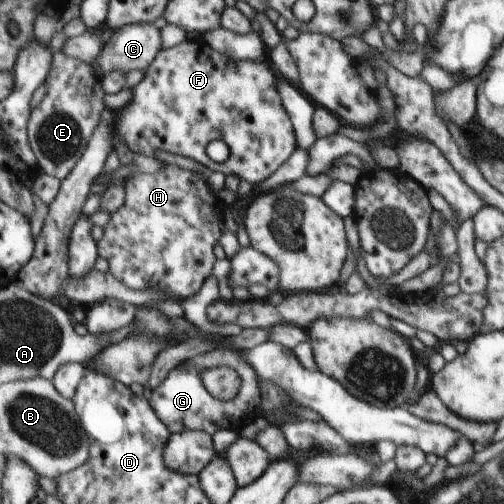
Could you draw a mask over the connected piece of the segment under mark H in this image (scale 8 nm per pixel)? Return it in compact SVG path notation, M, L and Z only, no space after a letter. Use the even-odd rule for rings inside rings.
M165 165L158 174L141 173L126 178L125 203L111 214L102 239L97 242L97 251L108 261L109 273L128 288L139 291L158 287L183 301L195 295L205 280L214 279L214 264L218 264L218 244L223 233L219 222L226 206L222 192L214 192L214 184L206 176Z

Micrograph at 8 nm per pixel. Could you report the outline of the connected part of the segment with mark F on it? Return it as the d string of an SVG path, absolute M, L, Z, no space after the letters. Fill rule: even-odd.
M198 36L188 37L184 42L173 46L172 48L162 49L156 58L150 63L150 66L145 70L144 77L137 86L132 88L133 98L130 103L125 107L116 110L115 114L115 133L114 137L116 145L119 142L124 142L126 146L135 154L143 154L150 158L156 156L156 152L163 150L165 153L178 154L178 156L186 156L192 158L196 162L200 162L209 168L211 171L222 172L225 175L236 175L246 182L251 184L260 184L263 180L266 180L273 172L278 170L278 167L285 162L285 160L298 148L297 140L295 137L295 128L292 121L283 107L280 93L277 89L278 75L273 70L272 66L268 62L264 61L235 61L229 56L223 55L221 52L216 52L208 43ZM212 140L223 140L226 142L229 148L228 159L224 162L217 163L212 161L206 153L206 146Z

